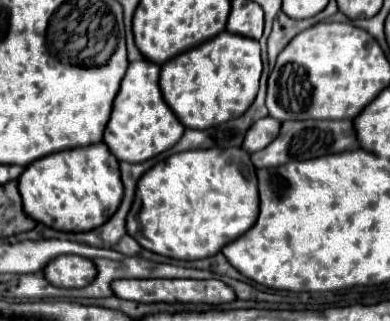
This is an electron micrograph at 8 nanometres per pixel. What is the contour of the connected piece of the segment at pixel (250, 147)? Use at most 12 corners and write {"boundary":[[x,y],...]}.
{"boundary":[[256,120],[246,132],[242,148],[258,152],[266,148],[280,130],[280,122]]}

